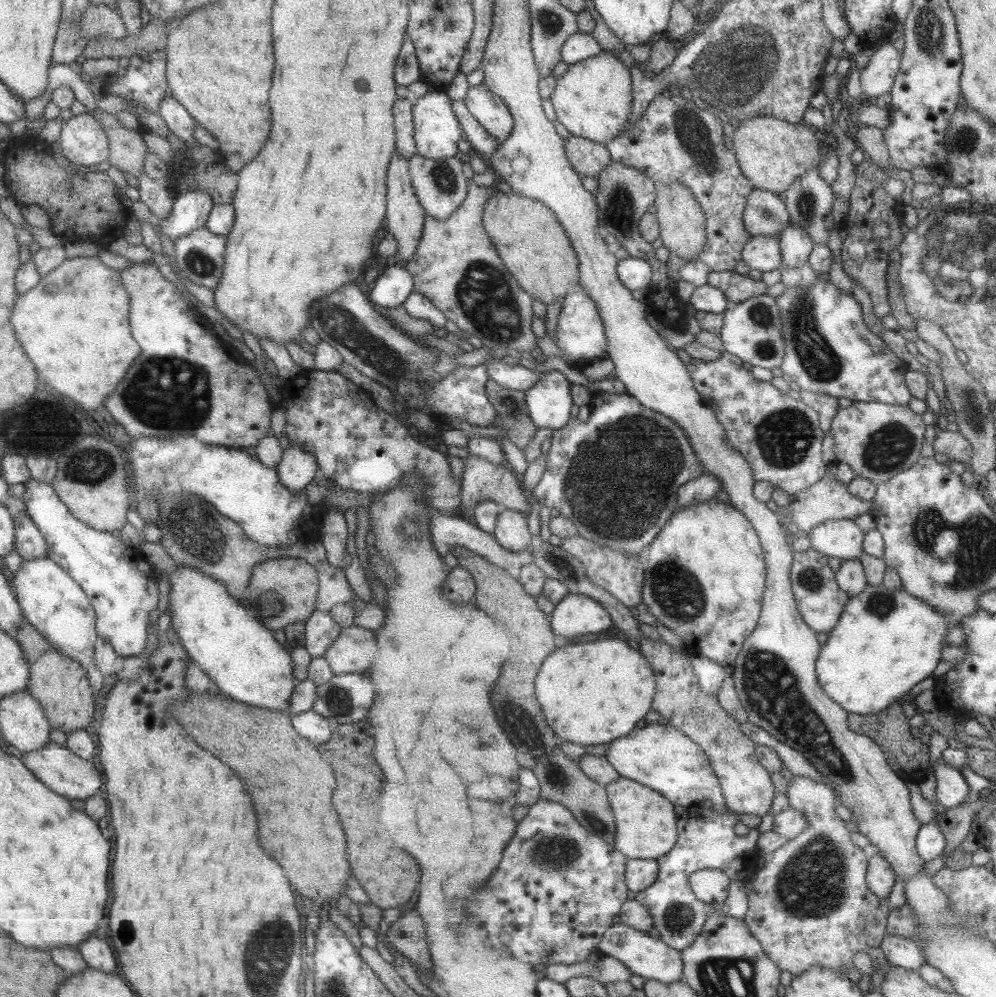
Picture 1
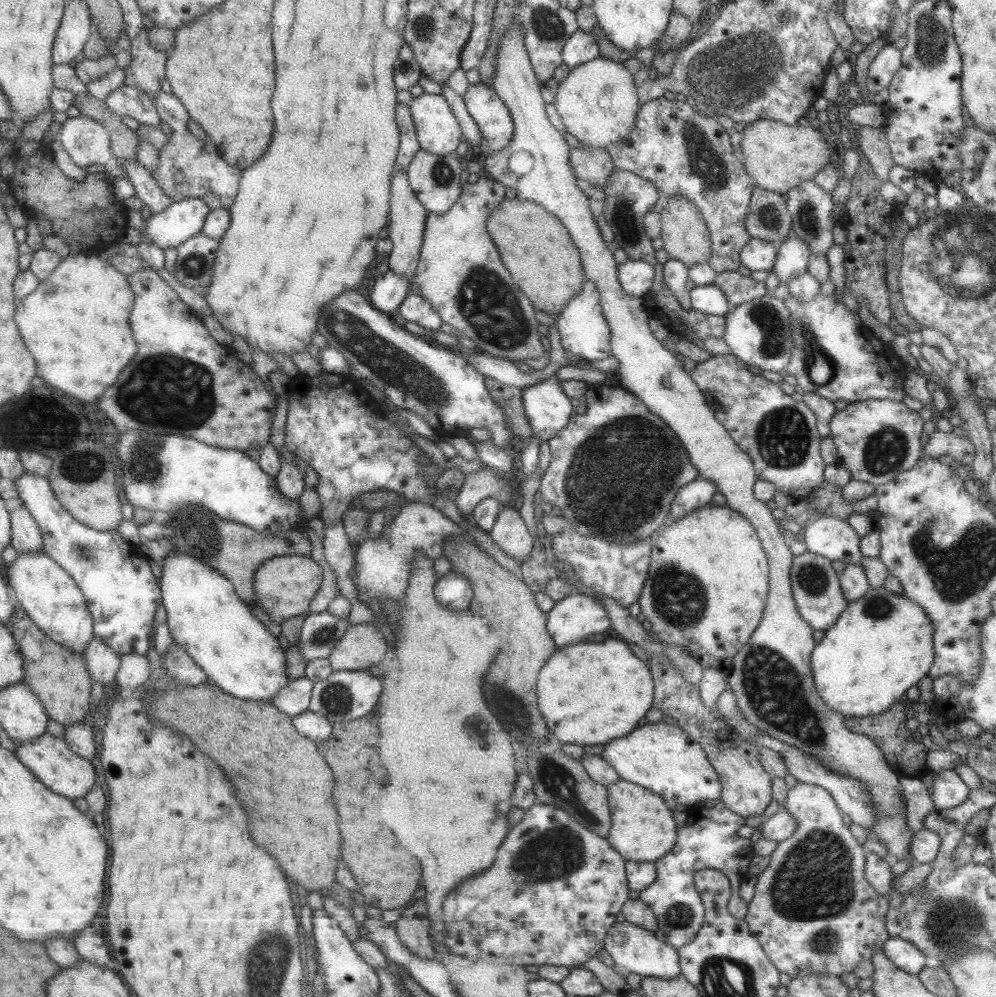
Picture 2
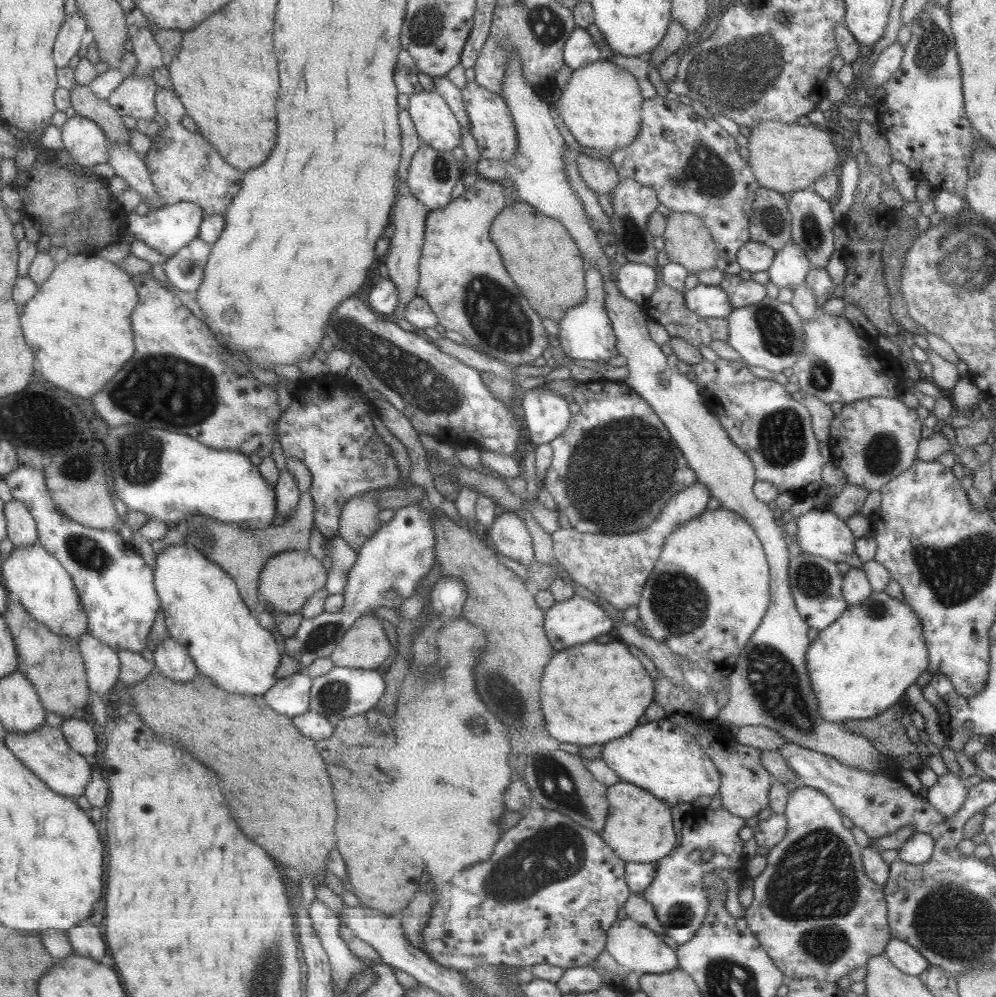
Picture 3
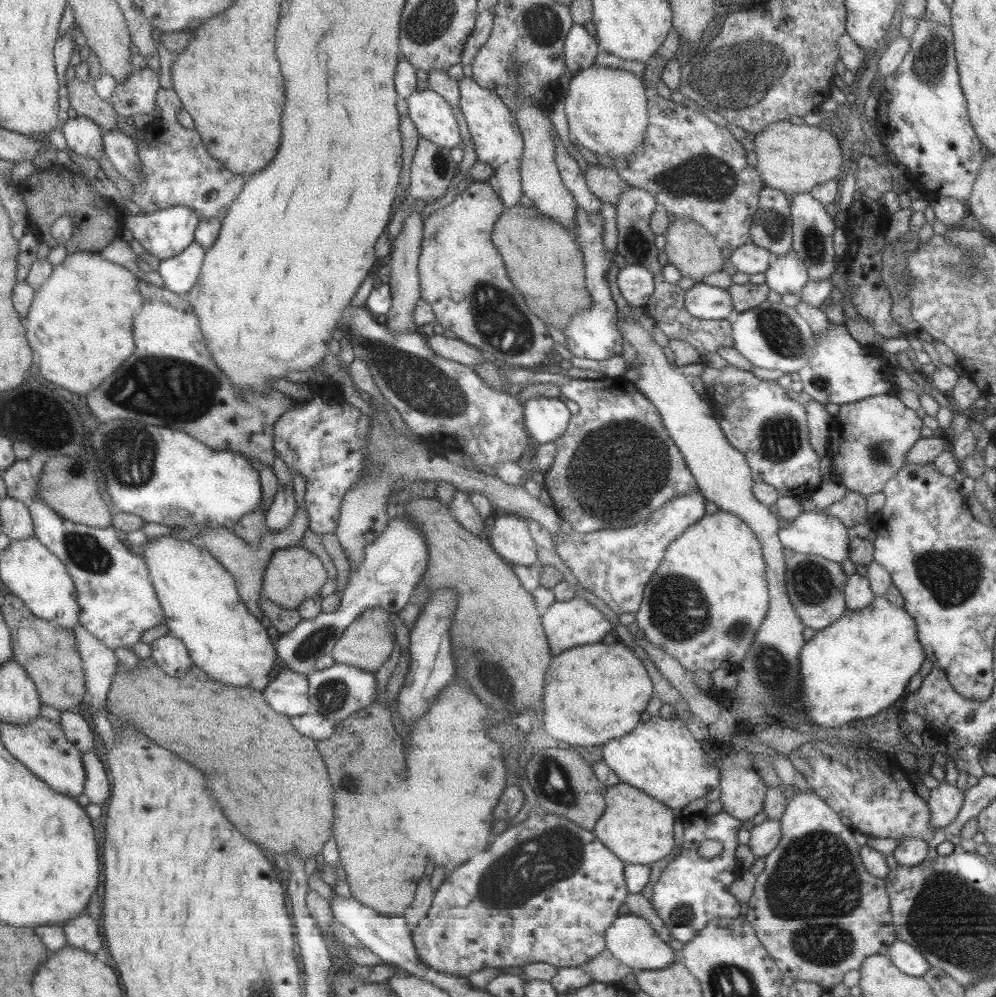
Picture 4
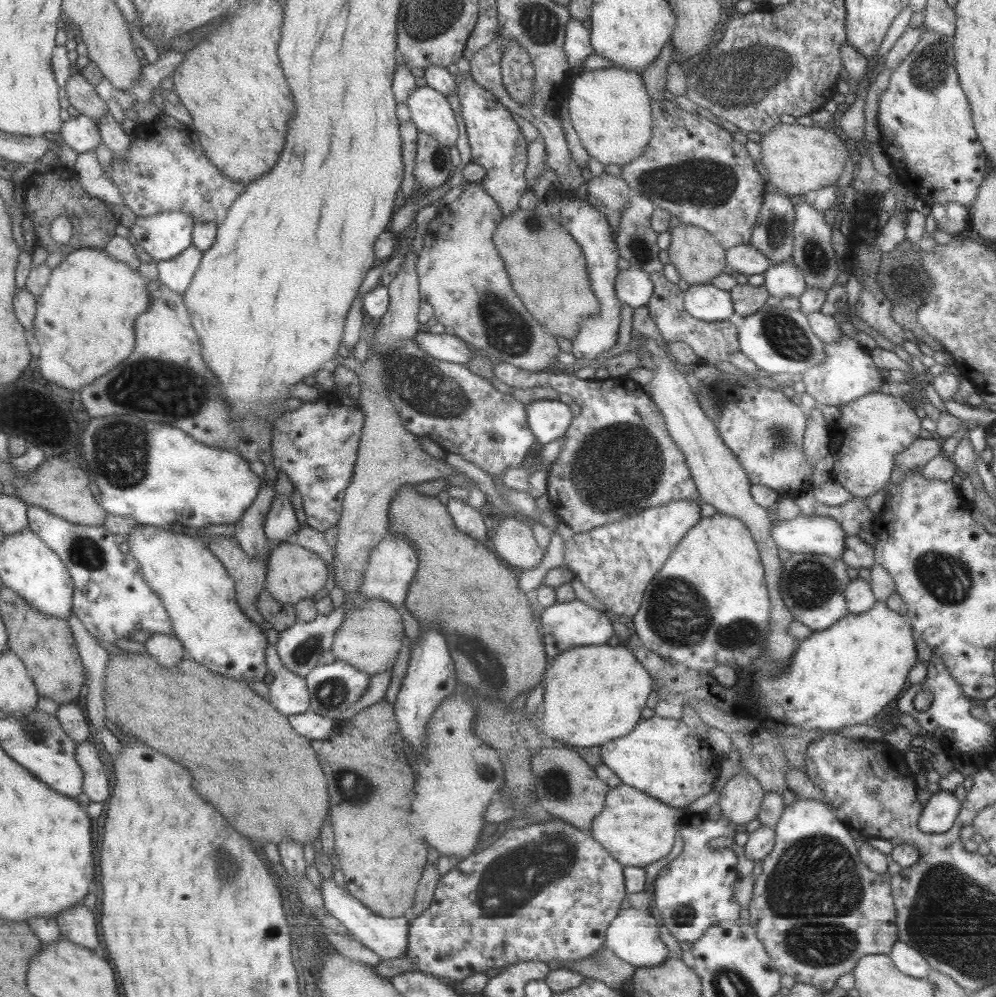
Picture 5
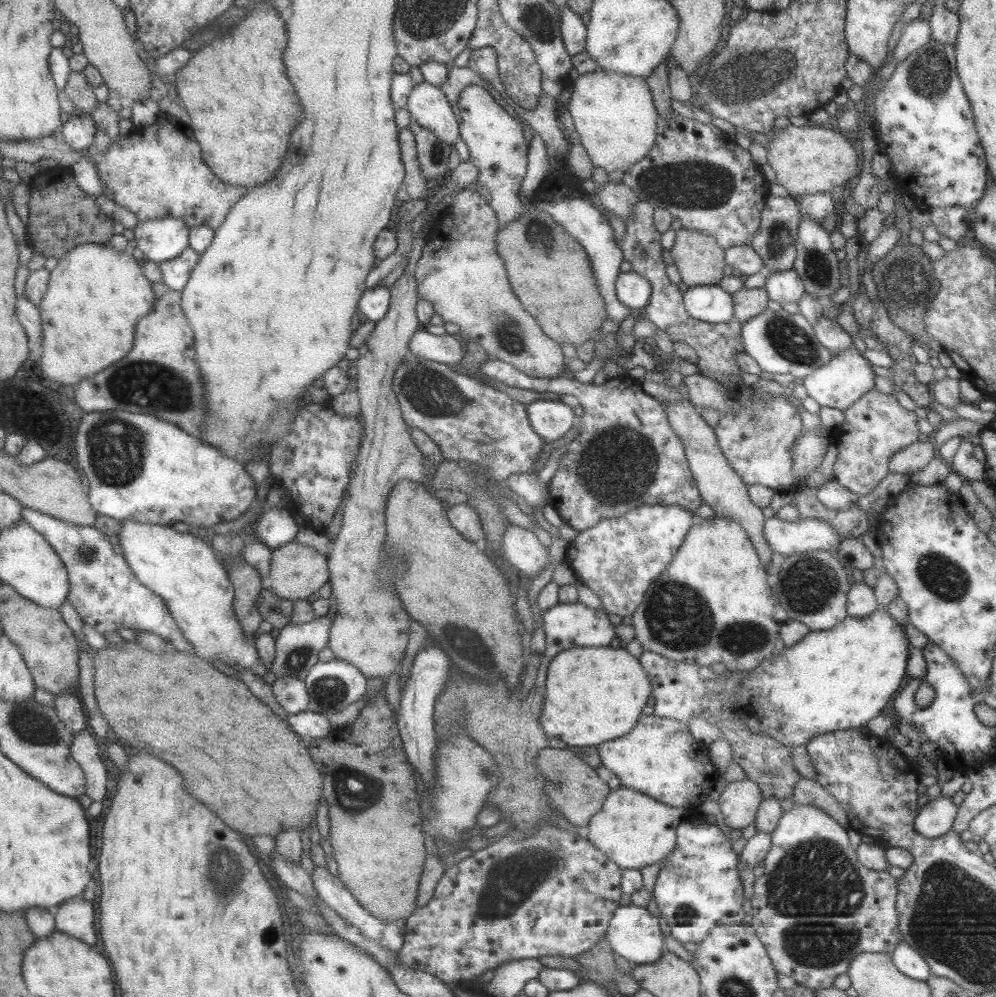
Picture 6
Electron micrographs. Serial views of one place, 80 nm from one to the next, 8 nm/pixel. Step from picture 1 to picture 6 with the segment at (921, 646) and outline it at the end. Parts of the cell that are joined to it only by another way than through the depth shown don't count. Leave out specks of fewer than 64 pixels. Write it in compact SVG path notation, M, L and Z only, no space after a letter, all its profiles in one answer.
M879 607L875 611L869 613L863 618L857 618L847 615L839 624L826 631L808 631L798 642L785 647L780 645L777 650L764 658L755 668L748 671L726 671L721 674L715 674L708 666L690 665L669 660L660 654L649 652L643 649L637 660L643 667L645 674L650 682L650 694L654 697L653 715L661 718L677 720L678 722L687 724L694 717L701 717L710 725L715 725L719 721L731 720L733 723L741 723L745 725L751 733L755 735L771 736L781 745L789 748L805 747L809 741L816 736L826 733L843 731L848 729L860 729L881 713L881 708L889 702L891 694L903 684L903 676L905 676L905 666L907 664L907 646L909 645L907 638L903 633L904 625L899 624L890 617L890 614L883 607Z

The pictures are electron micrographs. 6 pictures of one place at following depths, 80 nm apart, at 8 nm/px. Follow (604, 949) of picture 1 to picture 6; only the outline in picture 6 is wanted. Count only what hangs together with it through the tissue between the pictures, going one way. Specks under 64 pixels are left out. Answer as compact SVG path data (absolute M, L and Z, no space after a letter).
M633 903L626 906L619 905L608 920L605 937L614 954L636 965L650 963L665 952L663 951L664 938L661 937L661 931L659 931L657 917L651 915L646 906L638 907Z

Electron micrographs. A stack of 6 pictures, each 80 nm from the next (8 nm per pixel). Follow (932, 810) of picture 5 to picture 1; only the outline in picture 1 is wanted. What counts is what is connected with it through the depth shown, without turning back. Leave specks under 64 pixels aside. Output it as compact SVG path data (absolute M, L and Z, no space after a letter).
M941 758L933 762L933 776L935 778L935 800L941 806L950 809L960 805L969 791L960 769L947 766Z

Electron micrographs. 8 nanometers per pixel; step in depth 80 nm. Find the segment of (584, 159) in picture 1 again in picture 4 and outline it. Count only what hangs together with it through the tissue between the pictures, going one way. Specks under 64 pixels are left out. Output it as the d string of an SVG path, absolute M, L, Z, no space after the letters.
M598 163L587 165L584 179L591 194L594 194L602 203L615 206L619 195L628 187L628 184L619 178L615 169L601 167Z

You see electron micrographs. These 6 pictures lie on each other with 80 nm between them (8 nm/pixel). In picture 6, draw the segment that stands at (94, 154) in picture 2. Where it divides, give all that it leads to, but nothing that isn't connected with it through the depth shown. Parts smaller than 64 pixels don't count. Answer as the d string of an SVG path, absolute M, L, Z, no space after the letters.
M89 114L70 115L57 132L60 138L75 150L92 147L96 124Z

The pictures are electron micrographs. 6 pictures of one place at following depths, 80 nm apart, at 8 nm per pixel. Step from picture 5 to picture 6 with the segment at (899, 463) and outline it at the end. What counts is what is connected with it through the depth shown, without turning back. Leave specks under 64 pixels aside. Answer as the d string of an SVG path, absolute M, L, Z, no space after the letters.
M915 441L891 456L887 463L889 474L913 474L921 470L937 454L935 445Z

